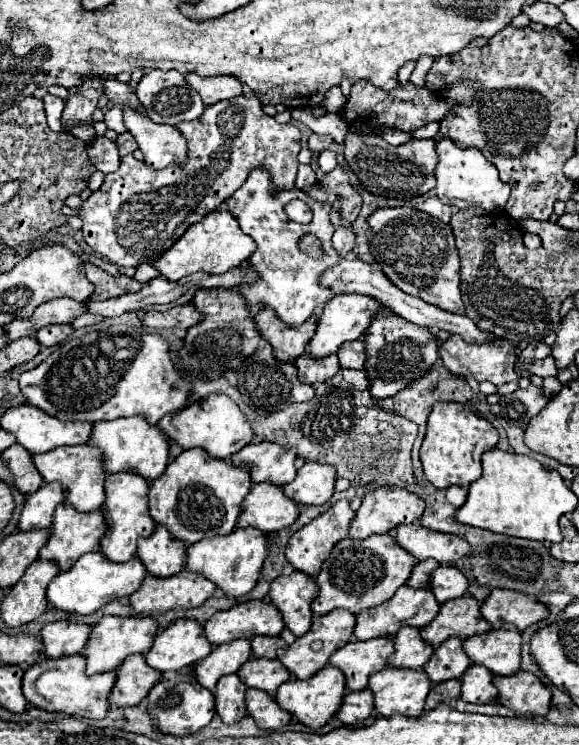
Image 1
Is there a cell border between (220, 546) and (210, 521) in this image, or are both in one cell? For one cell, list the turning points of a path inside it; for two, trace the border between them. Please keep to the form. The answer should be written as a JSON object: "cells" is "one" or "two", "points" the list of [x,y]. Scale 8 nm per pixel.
{"cells":"two","points":[[188,544],[198,543],[206,538],[229,535],[236,528]]}

